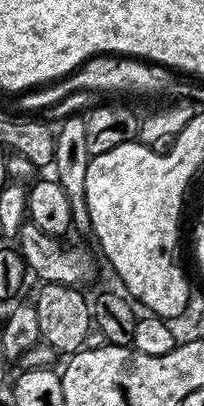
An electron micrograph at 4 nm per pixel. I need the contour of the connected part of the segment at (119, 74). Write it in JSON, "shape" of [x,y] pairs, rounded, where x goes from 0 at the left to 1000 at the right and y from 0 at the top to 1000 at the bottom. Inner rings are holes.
{"shape":[[[475,133],[417,148],[368,177],[304,197],[162,217],[93,239],[123,278],[176,281],[191,266],[255,266],[294,256],[348,227],[613,227],[627,236],[765,236],[824,207],[828,170],[799,158],[750,158],[681,143],[583,133]]]}

